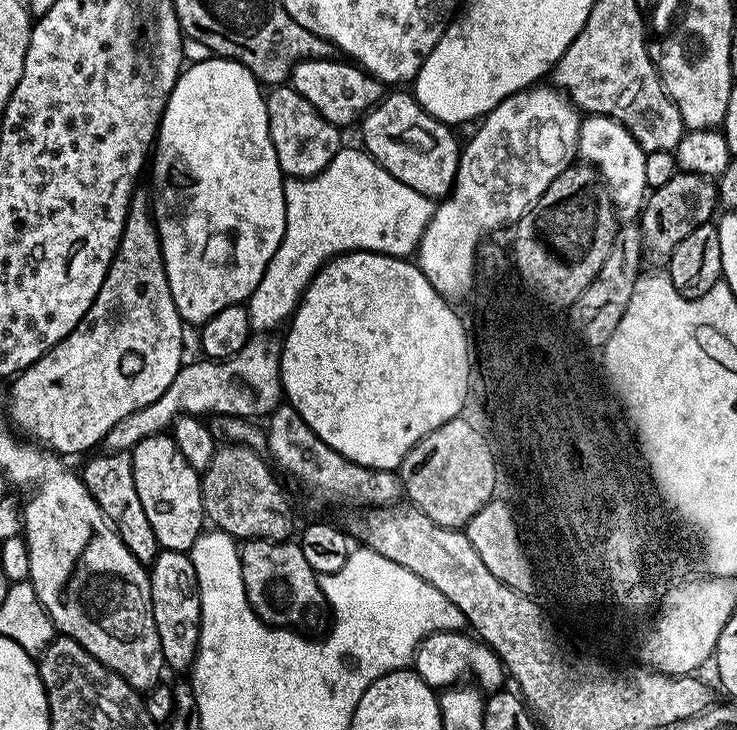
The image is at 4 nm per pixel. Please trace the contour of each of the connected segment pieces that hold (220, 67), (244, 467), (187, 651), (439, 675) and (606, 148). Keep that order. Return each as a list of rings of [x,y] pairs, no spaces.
[[[208,59],[212,60],[200,60],[197,64],[189,63],[181,71],[180,77],[176,79],[174,90],[168,95],[168,105],[164,108],[164,115],[160,117],[160,127],[154,141],[154,155],[150,160],[150,172],[152,168],[150,203],[156,222],[156,231],[160,234],[164,269],[168,275],[168,285],[170,294],[174,298],[174,306],[178,310],[180,319],[188,326],[205,324],[207,320],[214,318],[214,314],[218,314],[218,310],[226,310],[226,306],[244,304],[248,295],[258,286],[258,282],[262,282],[266,274],[266,266],[270,258],[274,258],[274,250],[278,250],[286,230],[285,177],[280,171],[278,158],[274,154],[274,146],[270,142],[268,102],[262,91],[262,85],[254,73],[246,70],[246,66],[242,66],[237,60]]]
[[[221,443],[200,481],[205,517],[211,523],[213,520],[219,531],[240,542],[284,540],[292,532],[292,508],[280,493],[277,473],[260,455],[257,449],[247,448],[244,444]]]
[[[163,549],[150,565],[148,581],[154,626],[158,630],[158,642],[162,646],[164,663],[169,669],[187,673],[196,658],[200,637],[200,595],[191,555],[188,552]]]
[[[460,630],[451,632],[434,632],[424,637],[420,647],[416,650],[414,671],[427,682],[433,690],[444,690],[455,685],[456,680],[463,672],[472,671],[472,676],[477,685],[485,693],[491,694],[503,689],[506,684],[506,673],[504,663],[500,661],[496,652],[487,644],[471,635],[463,636],[465,633]]]
[[[585,115],[580,122],[579,155],[600,173],[600,179],[608,186],[612,196],[612,205],[616,207],[617,217],[621,221],[635,221],[644,207],[646,193],[646,158],[648,153],[612,116]]]

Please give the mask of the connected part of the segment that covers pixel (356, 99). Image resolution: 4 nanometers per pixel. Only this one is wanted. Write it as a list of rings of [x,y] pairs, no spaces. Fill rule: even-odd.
[[[340,58],[298,61],[292,67],[290,87],[298,90],[298,94],[302,94],[302,98],[306,98],[306,102],[310,102],[310,106],[314,106],[314,110],[318,110],[318,114],[322,114],[322,118],[326,118],[331,124],[355,125],[368,109],[373,108],[382,99],[386,88],[375,76],[365,72],[355,63],[336,59]]]

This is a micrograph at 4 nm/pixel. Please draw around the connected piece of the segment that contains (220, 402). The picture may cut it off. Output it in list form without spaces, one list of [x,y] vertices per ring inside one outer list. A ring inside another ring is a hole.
[[[264,334],[249,339],[244,349],[229,360],[199,358],[193,364],[185,363],[178,370],[174,382],[166,386],[162,398],[134,410],[134,414],[126,414],[122,422],[114,422],[112,429],[104,435],[103,447],[110,452],[129,451],[138,442],[161,435],[178,417],[185,414],[193,418],[203,417],[203,412],[212,412],[216,416],[267,417],[282,403],[281,349],[277,341],[275,344],[268,339],[272,338]]]

